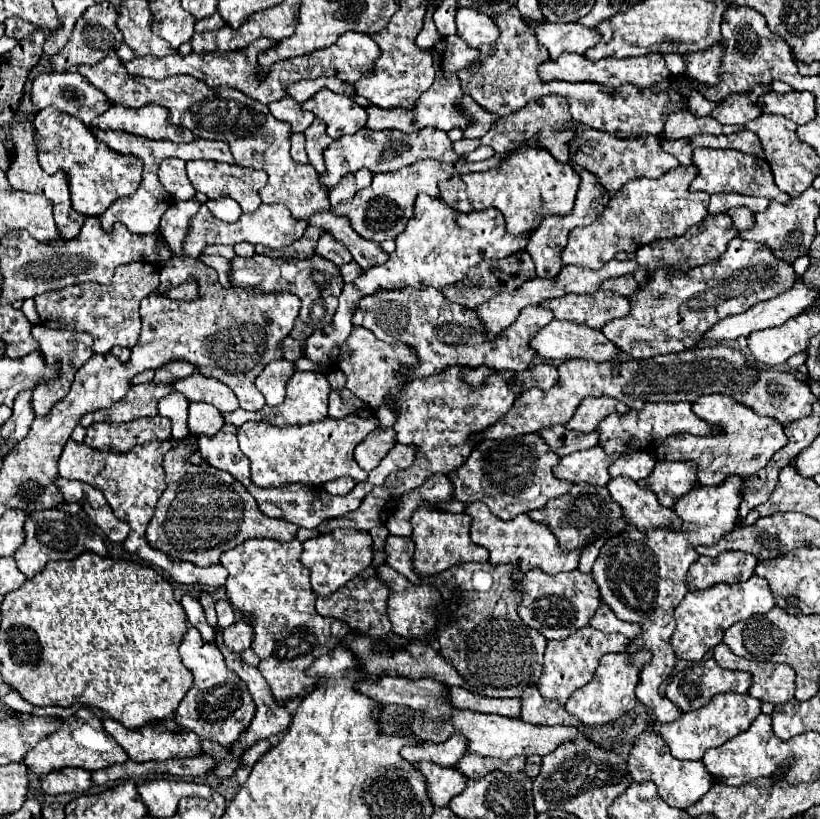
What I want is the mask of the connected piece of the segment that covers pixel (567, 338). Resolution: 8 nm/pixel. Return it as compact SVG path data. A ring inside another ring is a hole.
M553 320L549 322L545 328L539 330L539 334L535 334L535 338L531 340L531 348L535 348L537 356L545 358L545 360L553 360L553 362L563 362L569 358L583 358L583 360L593 360L597 364L601 362L611 362L613 364L613 374L617 376L619 372L619 354L621 350L603 336L601 330L593 330L593 328L585 328L579 326L575 322L567 322L567 320Z

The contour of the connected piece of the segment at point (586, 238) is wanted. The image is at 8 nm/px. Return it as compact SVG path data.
M677 166L657 180L635 178L623 186L601 212L601 216L583 228L569 234L569 242L561 254L563 264L575 264L591 270L603 268L617 252L635 252L653 240L671 240L683 236L691 226L707 216L709 194L687 192L693 178L699 174L697 166Z

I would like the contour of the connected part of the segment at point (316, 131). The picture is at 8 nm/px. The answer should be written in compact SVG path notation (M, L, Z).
M317 118L307 130L305 130L305 138L307 138L307 156L309 156L309 164L317 170L319 176L325 174L325 160L323 160L323 150L333 142L331 136L325 132L323 122Z

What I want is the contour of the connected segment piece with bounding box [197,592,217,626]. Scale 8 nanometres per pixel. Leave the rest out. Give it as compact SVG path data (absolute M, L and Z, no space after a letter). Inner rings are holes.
M199 592L199 596L197 596L197 598L199 598L199 602L201 602L201 606L203 606L205 614L207 614L207 622L217 626L217 616L215 616L215 602L213 602L211 594L209 594L209 592Z

